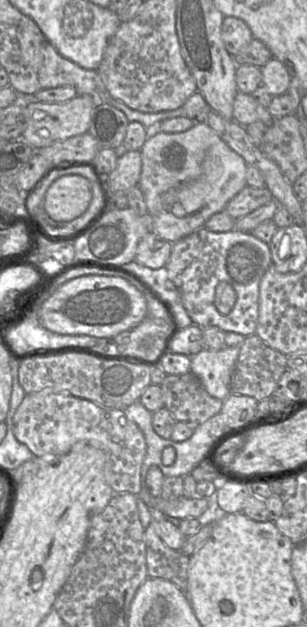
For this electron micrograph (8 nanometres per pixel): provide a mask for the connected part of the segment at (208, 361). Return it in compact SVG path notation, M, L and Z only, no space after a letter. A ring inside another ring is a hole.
M241 346L222 350L203 349L191 358L190 371L214 398L225 400L230 394L231 375Z

